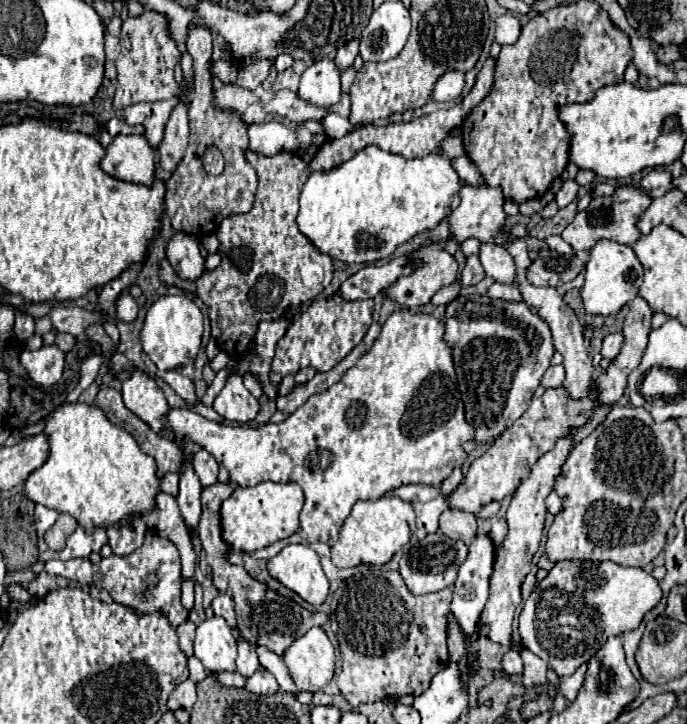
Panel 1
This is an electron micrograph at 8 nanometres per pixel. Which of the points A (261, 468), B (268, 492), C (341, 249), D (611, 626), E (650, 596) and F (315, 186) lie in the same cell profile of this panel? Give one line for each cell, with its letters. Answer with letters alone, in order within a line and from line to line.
A
B
C F
D E

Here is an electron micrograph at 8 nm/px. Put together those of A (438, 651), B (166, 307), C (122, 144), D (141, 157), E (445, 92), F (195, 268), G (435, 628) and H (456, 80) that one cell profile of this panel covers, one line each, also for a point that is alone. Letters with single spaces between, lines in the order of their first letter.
A G
B
C D
E H
F

